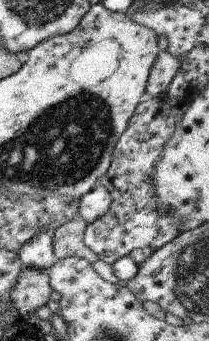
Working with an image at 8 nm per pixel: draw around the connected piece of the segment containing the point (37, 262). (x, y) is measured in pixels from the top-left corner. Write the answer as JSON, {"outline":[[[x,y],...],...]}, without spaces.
{"outline":[[[44,229],[33,234],[17,252],[22,267],[46,270],[56,262],[52,252],[52,235],[54,230]]]}

